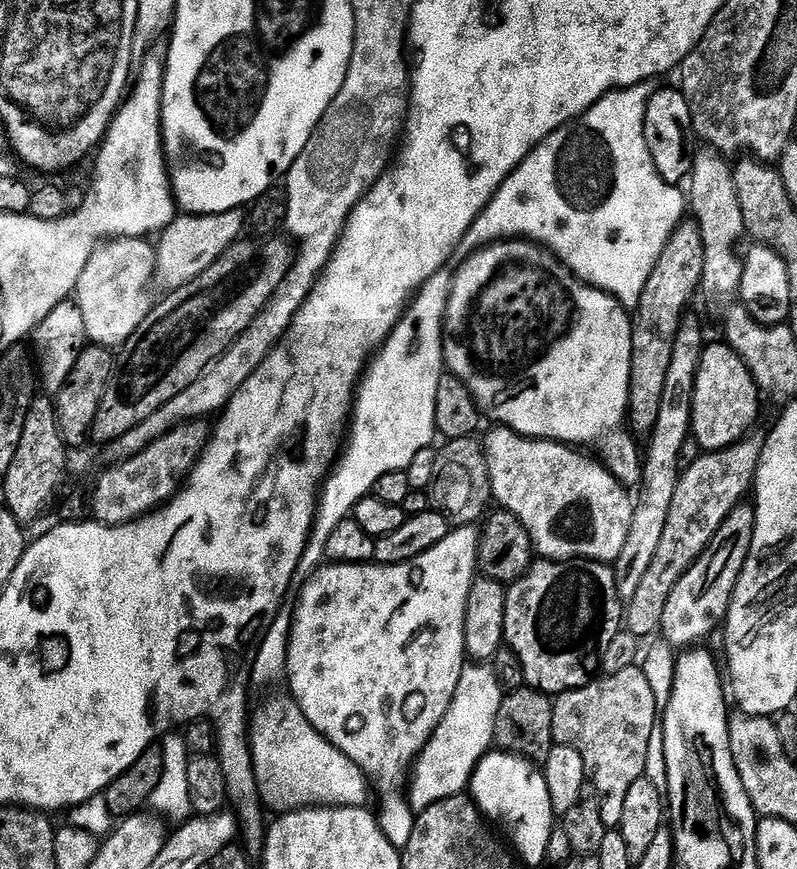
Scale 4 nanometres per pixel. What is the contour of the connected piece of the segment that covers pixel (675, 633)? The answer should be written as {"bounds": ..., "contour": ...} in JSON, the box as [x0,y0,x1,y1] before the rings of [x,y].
{"bounds":[660,503,756,650],"contour":[[[741,503],[722,522],[718,534],[708,543],[708,548],[692,564],[688,572],[680,576],[673,586],[662,614],[660,632],[663,643],[673,650],[688,650],[699,645],[712,631],[719,629],[728,615],[728,607],[736,589],[736,579],[740,577],[742,566],[748,557],[752,531],[756,525],[756,514],[753,505]]]}

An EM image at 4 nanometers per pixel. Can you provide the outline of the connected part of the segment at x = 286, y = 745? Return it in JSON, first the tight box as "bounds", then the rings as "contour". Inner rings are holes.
{"bounds":[248,698,369,814],"contour":[[[291,698],[268,700],[261,706],[260,713],[251,717],[248,746],[258,799],[269,813],[283,814],[313,806],[362,808],[369,803],[369,777],[325,736],[318,734],[314,726],[310,726]]]}

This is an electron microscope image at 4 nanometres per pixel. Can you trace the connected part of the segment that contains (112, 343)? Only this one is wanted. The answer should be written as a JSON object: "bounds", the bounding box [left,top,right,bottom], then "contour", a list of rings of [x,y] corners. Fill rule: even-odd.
{"bounds":[74,237,156,349],"contour":[[[121,237],[111,241],[105,241],[97,245],[97,248],[93,252],[90,262],[87,263],[85,270],[82,272],[82,278],[79,279],[78,286],[76,287],[76,291],[74,293],[74,302],[77,304],[79,310],[81,310],[82,318],[84,318],[84,324],[86,328],[85,337],[92,343],[92,341],[102,347],[102,348],[113,348],[117,349],[121,347],[125,341],[127,341],[130,337],[134,336],[136,332],[139,331],[141,322],[145,320],[148,316],[150,308],[149,305],[146,306],[146,296],[144,294],[149,282],[151,284],[155,266],[156,266],[156,253],[155,247],[150,243],[150,245],[146,244],[147,241],[144,240],[135,240],[131,237]]]}

